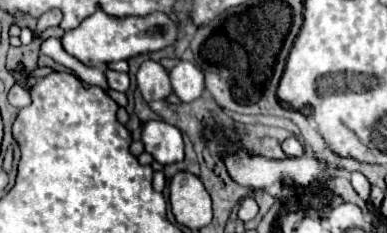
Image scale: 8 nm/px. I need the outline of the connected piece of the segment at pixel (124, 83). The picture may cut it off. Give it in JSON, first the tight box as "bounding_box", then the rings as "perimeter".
{"bounding_box":[105,70,129,92],"perimeter":[[[105,70],[105,76],[107,76],[109,88],[119,90],[119,92],[125,92],[125,90],[129,88],[129,76],[127,76],[127,74],[123,74],[123,72],[113,72],[113,70]]]}

